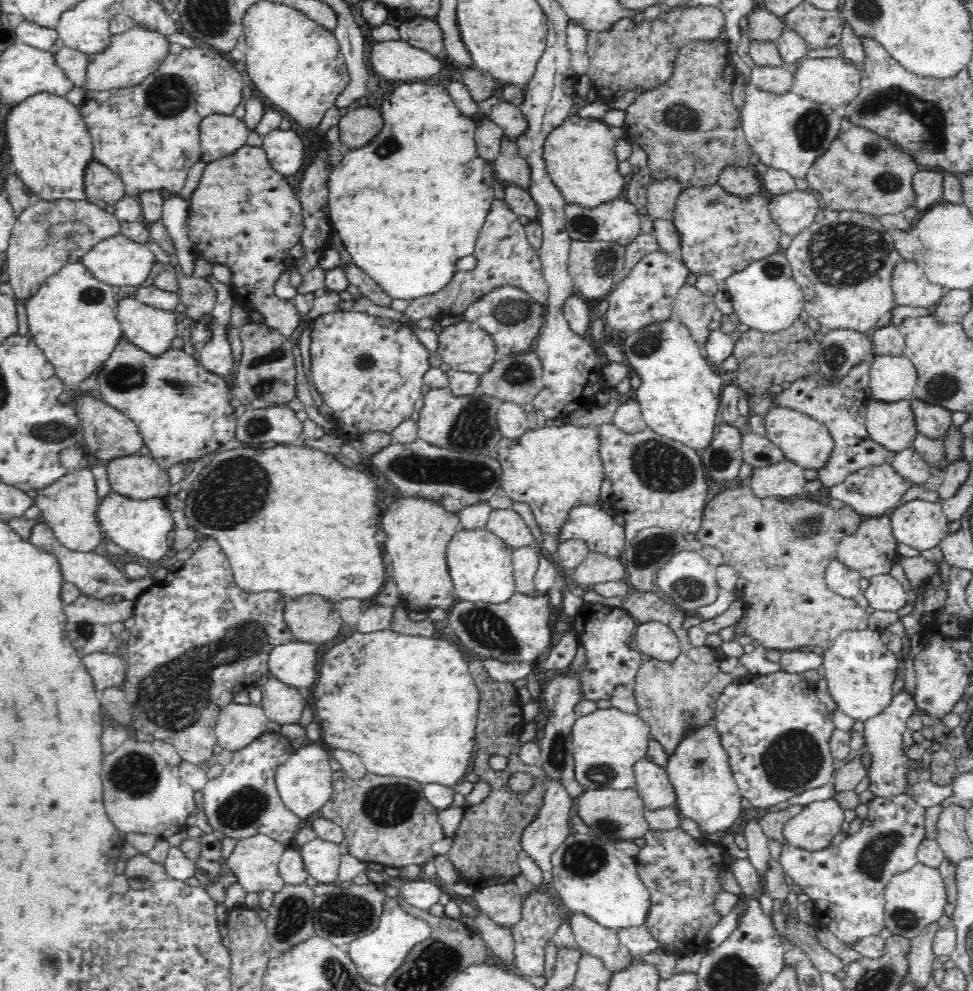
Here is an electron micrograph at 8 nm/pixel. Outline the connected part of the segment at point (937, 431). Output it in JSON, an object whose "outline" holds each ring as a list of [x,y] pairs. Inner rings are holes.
{"outline":[[[912,397],[911,409],[915,416],[917,431],[920,431],[928,438],[942,438],[943,434],[951,428],[952,412],[940,405]]]}

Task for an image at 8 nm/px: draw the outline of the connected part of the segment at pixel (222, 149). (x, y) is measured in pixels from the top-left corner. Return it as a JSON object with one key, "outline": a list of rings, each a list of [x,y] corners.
{"outline":[[[208,114],[198,128],[201,160],[210,162],[232,154],[245,144],[249,133],[244,121],[231,114]]]}

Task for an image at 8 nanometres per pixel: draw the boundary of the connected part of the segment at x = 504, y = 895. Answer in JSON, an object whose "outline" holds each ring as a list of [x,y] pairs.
{"outline":[[[512,881],[476,888],[471,897],[488,917],[504,927],[509,928],[520,920],[523,894]]]}

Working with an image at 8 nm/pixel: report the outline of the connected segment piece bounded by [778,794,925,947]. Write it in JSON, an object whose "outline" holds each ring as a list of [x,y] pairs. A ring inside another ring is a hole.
{"outline":[[[897,794],[896,802],[908,802],[908,810],[900,808],[896,810],[896,816],[878,816],[870,818],[855,825],[849,834],[841,840],[838,846],[833,844],[822,850],[812,852],[782,844],[778,862],[788,878],[794,880],[795,891],[808,894],[814,902],[812,914],[814,914],[815,926],[831,932],[842,944],[854,947],[862,938],[878,935],[884,930],[885,922],[883,908],[885,904],[884,889],[891,876],[908,870],[918,862],[916,851],[918,845],[925,837],[924,834],[924,809],[916,804],[908,794]]]}

